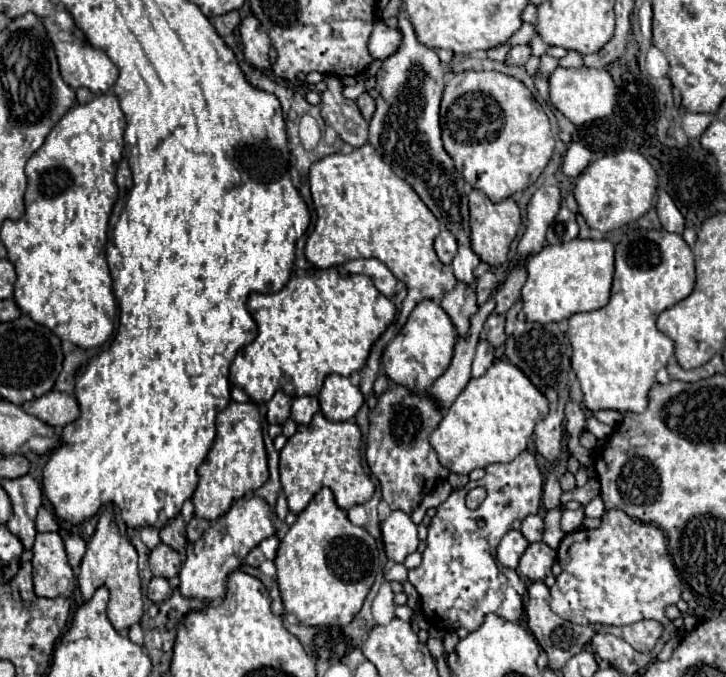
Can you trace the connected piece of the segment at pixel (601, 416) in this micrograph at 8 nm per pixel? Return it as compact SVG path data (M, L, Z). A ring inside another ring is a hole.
M600 410L600 412L596 412L594 416L596 416L600 422L610 424L610 426L620 424L620 420L624 418L624 414L622 414L622 412L616 412L616 410Z

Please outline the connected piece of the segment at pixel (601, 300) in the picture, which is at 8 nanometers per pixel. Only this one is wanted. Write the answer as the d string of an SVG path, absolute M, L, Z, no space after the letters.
M574 238L566 244L544 246L526 262L528 280L522 286L520 320L530 322L560 322L578 312L598 310L610 300L610 286L614 276L614 244L608 238L584 240Z

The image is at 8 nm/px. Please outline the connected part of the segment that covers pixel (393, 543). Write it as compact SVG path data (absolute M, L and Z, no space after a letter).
M402 510L390 512L390 516L380 524L380 530L386 554L394 562L404 562L404 558L418 548L416 524Z

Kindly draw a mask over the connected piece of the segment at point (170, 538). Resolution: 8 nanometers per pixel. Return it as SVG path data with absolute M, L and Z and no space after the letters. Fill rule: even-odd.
M176 516L174 520L170 520L160 530L160 538L162 538L164 544L172 546L176 552L186 554L186 546L190 546L190 542L186 538L186 522L182 520L182 516Z

